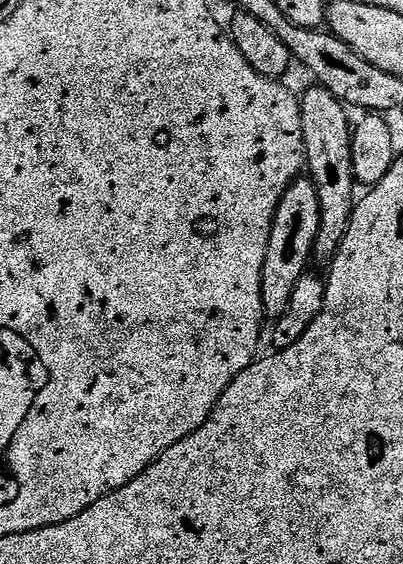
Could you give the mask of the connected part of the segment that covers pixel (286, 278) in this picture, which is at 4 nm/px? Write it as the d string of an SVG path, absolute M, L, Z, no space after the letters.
M301 176L286 188L284 199L278 204L272 221L272 231L260 285L264 313L269 319L278 319L286 312L286 308L290 304L290 296L294 296L294 287L298 285L298 280L304 277L309 269L308 261L313 261L319 227L318 192L314 188L311 178Z

